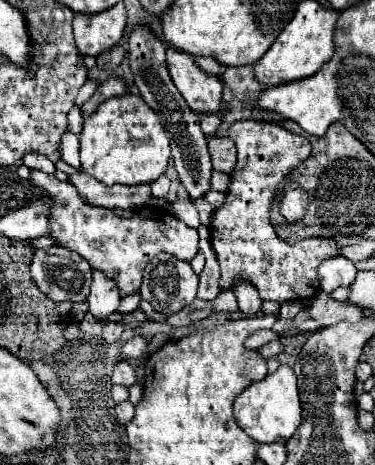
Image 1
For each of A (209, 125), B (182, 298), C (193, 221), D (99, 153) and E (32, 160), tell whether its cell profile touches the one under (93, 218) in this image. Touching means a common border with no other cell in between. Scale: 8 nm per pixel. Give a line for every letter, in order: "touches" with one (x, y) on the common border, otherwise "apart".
A: apart
B: touches (154, 257)
C: touches (183, 221)
D: apart
E: touches (43, 171)

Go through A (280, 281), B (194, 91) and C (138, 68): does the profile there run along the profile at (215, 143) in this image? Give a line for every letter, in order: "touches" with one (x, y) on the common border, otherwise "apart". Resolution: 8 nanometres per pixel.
A: touches (236, 153)
B: apart
C: touches (208, 153)

